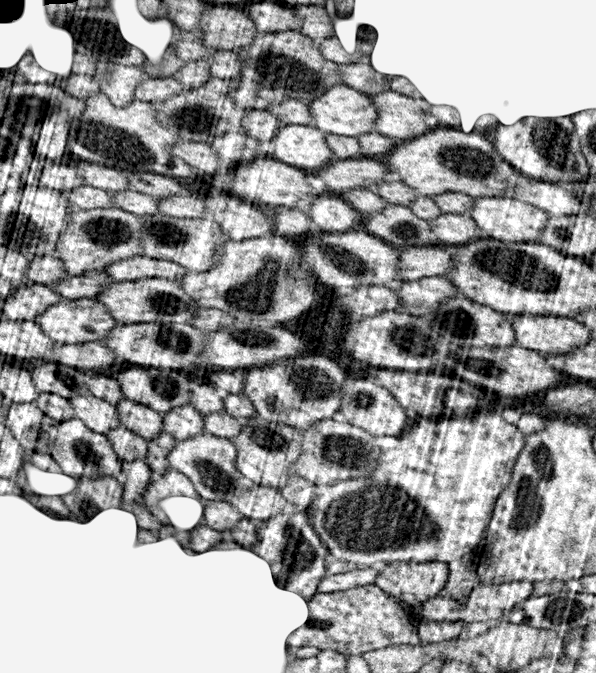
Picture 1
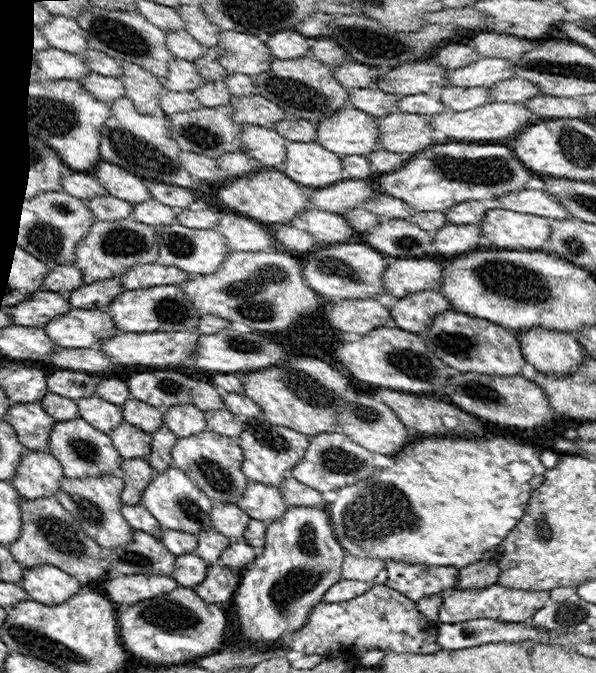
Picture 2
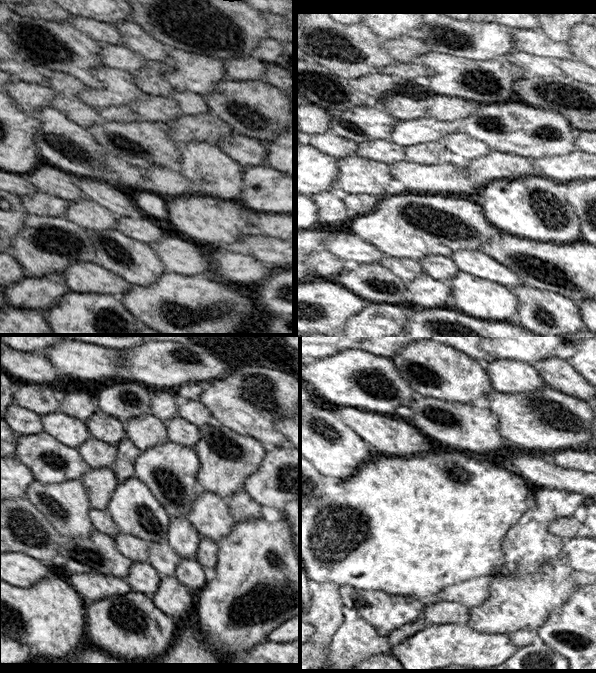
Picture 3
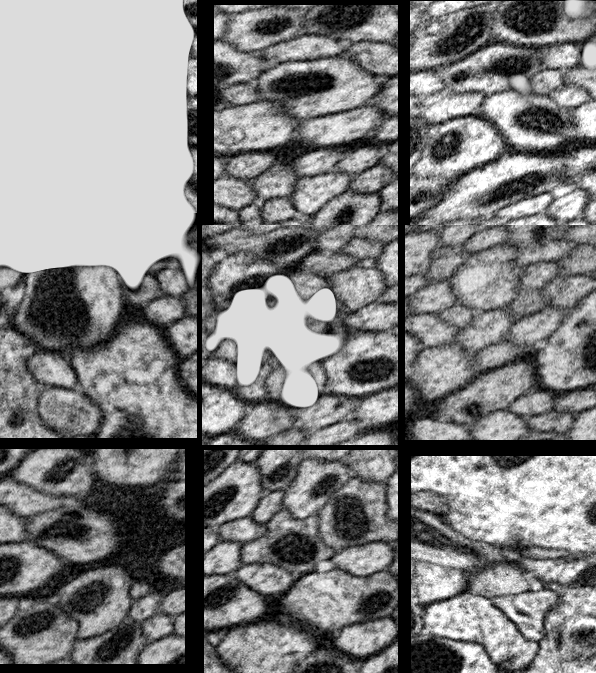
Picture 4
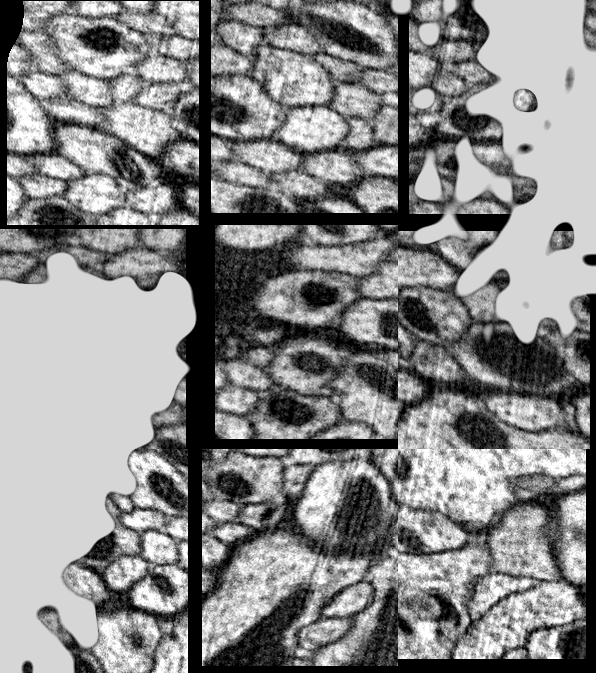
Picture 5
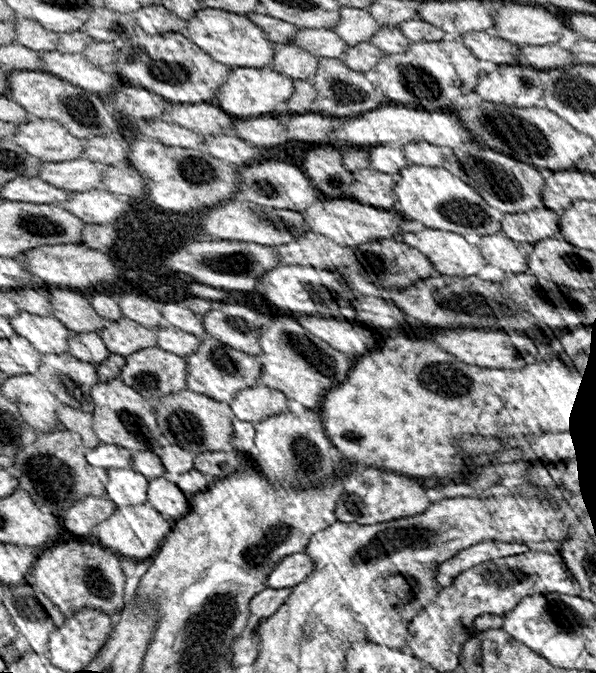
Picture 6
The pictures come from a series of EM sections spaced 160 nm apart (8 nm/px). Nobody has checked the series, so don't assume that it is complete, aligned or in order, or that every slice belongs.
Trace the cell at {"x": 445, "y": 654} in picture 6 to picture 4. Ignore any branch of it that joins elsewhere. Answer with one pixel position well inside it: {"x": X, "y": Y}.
{"x": 469, "y": 617}

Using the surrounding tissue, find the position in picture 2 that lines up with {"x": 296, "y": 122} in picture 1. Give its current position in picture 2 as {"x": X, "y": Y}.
{"x": 316, "y": 146}

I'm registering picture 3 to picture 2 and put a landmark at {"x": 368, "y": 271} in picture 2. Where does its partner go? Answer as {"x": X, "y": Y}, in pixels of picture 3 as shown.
{"x": 350, "y": 316}

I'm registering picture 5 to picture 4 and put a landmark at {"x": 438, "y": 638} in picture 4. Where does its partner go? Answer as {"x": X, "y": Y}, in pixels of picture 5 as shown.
{"x": 559, "y": 621}

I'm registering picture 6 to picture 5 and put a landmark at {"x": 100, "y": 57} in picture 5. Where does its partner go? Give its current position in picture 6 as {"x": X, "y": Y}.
{"x": 70, "y": 12}

